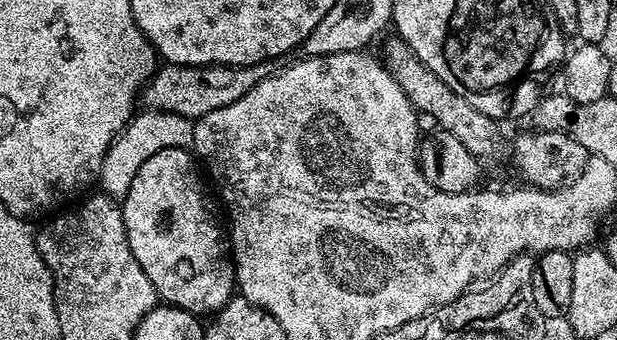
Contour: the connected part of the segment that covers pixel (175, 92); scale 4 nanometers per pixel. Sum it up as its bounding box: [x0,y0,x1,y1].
[141,61,273,120]

